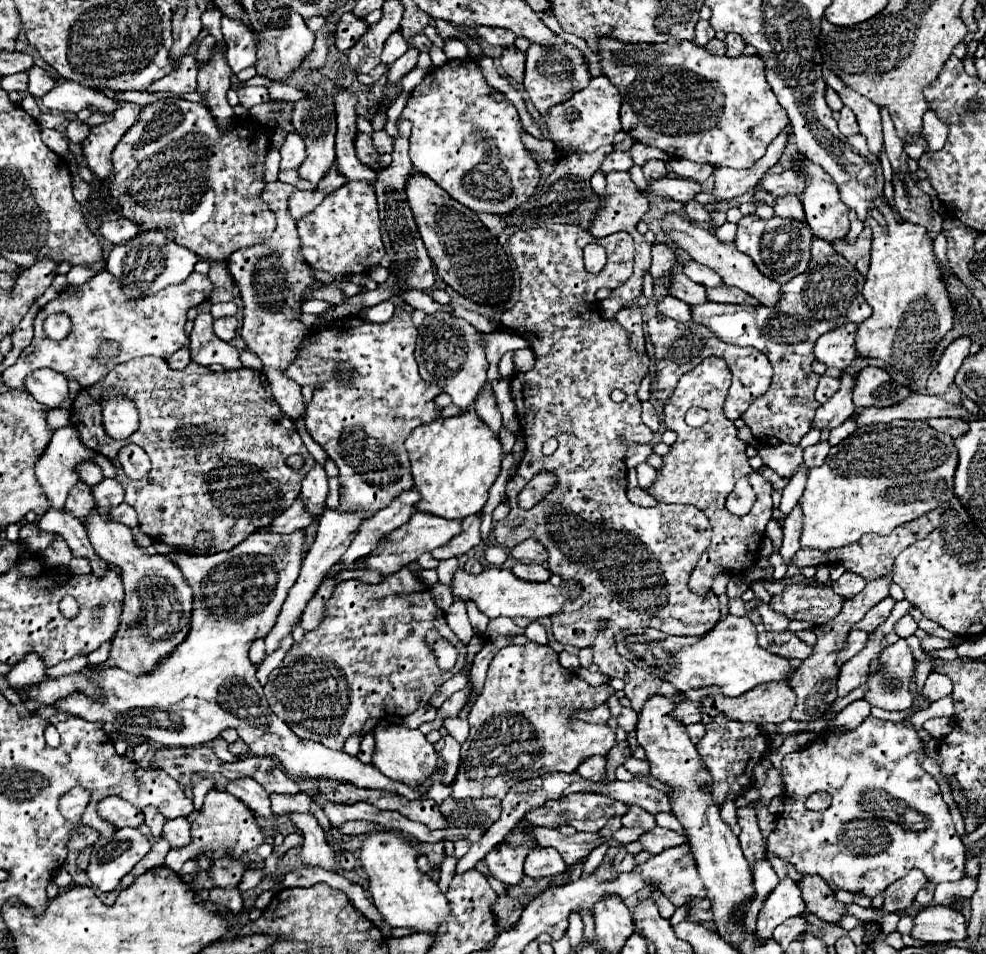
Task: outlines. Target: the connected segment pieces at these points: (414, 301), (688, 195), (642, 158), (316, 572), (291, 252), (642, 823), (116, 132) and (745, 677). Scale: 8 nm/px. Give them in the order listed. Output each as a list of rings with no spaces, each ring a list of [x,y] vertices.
[[[403,291],[401,293],[401,299],[405,301],[405,303],[409,303],[413,309],[423,309],[427,315],[429,313],[435,313],[435,311],[441,311],[441,309],[445,309],[445,311],[453,311],[449,305],[439,305],[439,303],[435,303],[433,299],[431,299],[431,295],[429,293],[423,293],[423,291]]]
[[[671,177],[653,179],[647,187],[647,193],[659,195],[659,197],[669,197],[679,203],[689,203],[701,191],[703,191],[703,187],[691,179],[671,179]]]
[[[635,143],[635,145],[629,149],[629,153],[631,153],[631,157],[633,157],[634,164],[641,167],[645,164],[645,161],[649,161],[649,159],[663,159],[665,163],[671,159],[665,151],[655,149],[655,147],[645,147],[643,143]]]
[[[327,509],[323,513],[323,517],[319,519],[319,531],[317,531],[317,537],[313,541],[313,545],[309,547],[309,553],[303,561],[303,567],[301,567],[301,573],[299,573],[299,579],[295,581],[295,585],[291,587],[285,603],[283,603],[283,609],[279,613],[279,619],[277,619],[277,625],[273,627],[273,631],[267,635],[265,639],[265,645],[267,645],[267,655],[271,655],[277,647],[279,647],[279,641],[283,637],[287,637],[287,633],[291,633],[291,629],[299,623],[301,619],[301,613],[305,611],[305,605],[307,601],[313,597],[313,593],[317,591],[317,587],[321,585],[325,573],[341,559],[341,555],[347,551],[349,543],[353,541],[353,535],[357,535],[357,527],[361,527],[361,523],[365,519],[369,519],[371,515],[353,515],[353,513],[343,513],[343,511],[331,511]]]
[[[267,183],[265,191],[261,191],[261,199],[269,205],[269,209],[277,215],[279,225],[273,235],[265,243],[257,243],[257,247],[245,247],[235,251],[229,257],[229,271],[241,291],[243,299],[243,327],[241,337],[251,353],[255,353],[263,363],[263,373],[271,385],[273,397],[289,419],[297,421],[305,417],[305,405],[301,387],[285,377],[285,369],[293,359],[297,359],[297,351],[305,341],[305,335],[311,335],[309,327],[301,323],[301,305],[307,289],[321,289],[323,283],[317,281],[311,273],[311,267],[301,259],[301,241],[297,233],[297,221],[289,215],[289,197],[297,191],[295,185],[289,183]]]
[[[632,805],[625,817],[623,817],[623,827],[643,827],[643,829],[653,829],[655,827],[655,817],[647,813],[645,809]]]
[[[125,103],[117,109],[111,121],[103,125],[95,125],[89,133],[89,137],[81,143],[81,151],[91,167],[91,171],[103,181],[113,173],[111,167],[111,151],[121,141],[121,135],[137,123],[139,115],[143,111],[143,105],[137,103]]]
[[[729,615],[721,619],[705,637],[671,637],[657,629],[625,629],[617,635],[617,649],[627,659],[641,659],[641,669],[649,671],[677,687],[691,701],[723,693],[725,697],[739,697],[745,691],[769,683],[787,681],[793,677],[793,667],[787,659],[769,655],[757,645],[757,631],[749,617]]]

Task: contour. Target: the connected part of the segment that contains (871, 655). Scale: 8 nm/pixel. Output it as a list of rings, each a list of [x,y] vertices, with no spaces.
[[[906,599],[896,601],[891,615],[869,635],[867,647],[843,665],[839,681],[837,681],[838,698],[845,697],[845,695],[849,694],[849,691],[853,691],[853,689],[857,689],[859,685],[865,683],[865,675],[869,673],[869,661],[875,659],[883,651],[881,639],[894,630],[895,623],[907,614],[910,609],[911,604]]]

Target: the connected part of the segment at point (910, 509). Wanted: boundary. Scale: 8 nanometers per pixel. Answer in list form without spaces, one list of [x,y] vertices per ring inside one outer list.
[[[893,421],[873,427],[857,427],[843,443],[831,447],[825,463],[809,471],[807,487],[801,497],[803,533],[801,547],[817,547],[821,551],[855,543],[865,533],[889,535],[895,527],[909,523],[953,499],[953,477],[959,463],[953,437],[939,433],[923,421]]]

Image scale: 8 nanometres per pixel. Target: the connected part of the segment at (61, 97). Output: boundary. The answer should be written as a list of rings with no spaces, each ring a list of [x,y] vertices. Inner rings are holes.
[[[65,81],[55,89],[51,89],[45,97],[41,97],[41,103],[47,109],[57,109],[57,111],[75,113],[75,115],[83,109],[89,109],[91,113],[111,115],[117,109],[115,101],[105,97],[101,91],[81,87],[81,83],[73,83],[73,81]]]

